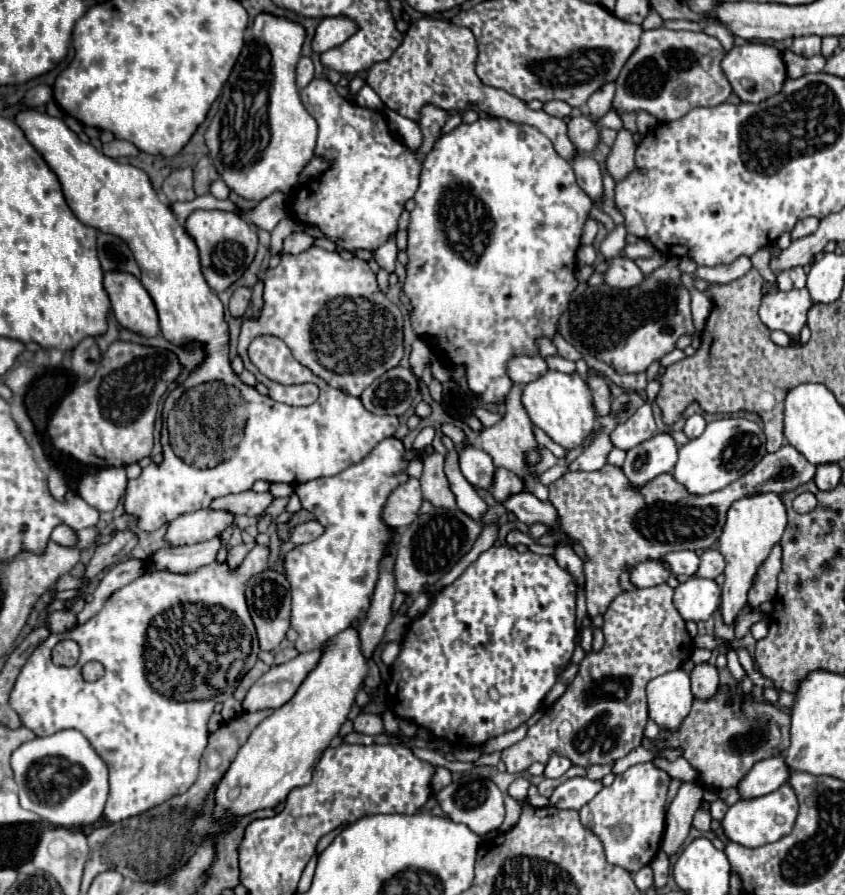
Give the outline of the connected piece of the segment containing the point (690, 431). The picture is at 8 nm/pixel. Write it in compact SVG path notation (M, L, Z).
M693 414L691 418L687 418L683 432L685 432L689 438L697 438L697 436L701 436L701 434L703 434L705 426L707 426L705 418L703 418L701 414Z

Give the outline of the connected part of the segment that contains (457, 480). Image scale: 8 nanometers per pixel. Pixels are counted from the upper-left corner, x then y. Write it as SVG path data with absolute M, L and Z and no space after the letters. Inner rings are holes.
M443 436L443 444L447 446L449 454L447 454L447 462L445 462L445 472L447 472L447 478L451 482L451 490L453 494L457 496L457 506L469 514L471 518L481 518L487 510L485 502L479 498L479 494L473 490L473 486L463 478L459 466L457 466L457 452L453 450L453 442L451 438Z

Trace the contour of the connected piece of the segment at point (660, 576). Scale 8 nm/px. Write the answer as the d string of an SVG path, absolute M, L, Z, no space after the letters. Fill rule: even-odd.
M649 560L649 562L641 562L633 568L631 572L631 582L637 588L651 588L657 584L663 584L669 580L669 576L673 576L673 572L657 560Z

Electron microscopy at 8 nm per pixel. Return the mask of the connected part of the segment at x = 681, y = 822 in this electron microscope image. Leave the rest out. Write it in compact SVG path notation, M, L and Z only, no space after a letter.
M683 782L677 796L673 798L669 810L667 810L667 824L665 824L665 836L661 850L667 856L673 856L681 844L685 842L695 812L699 810L703 800L703 788L695 782Z

